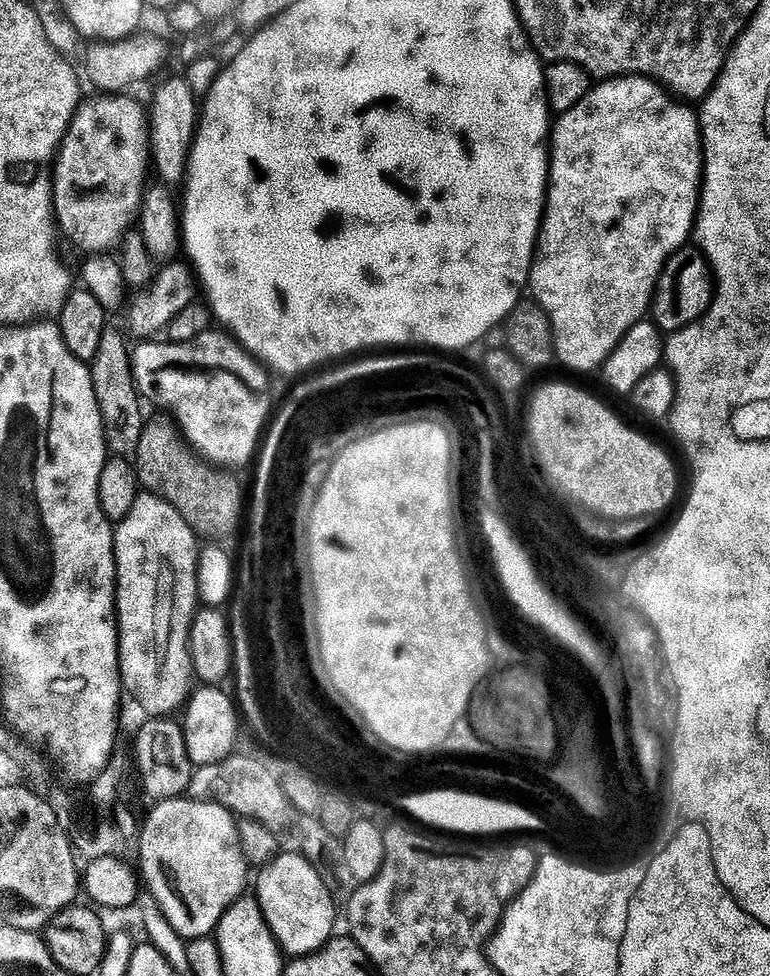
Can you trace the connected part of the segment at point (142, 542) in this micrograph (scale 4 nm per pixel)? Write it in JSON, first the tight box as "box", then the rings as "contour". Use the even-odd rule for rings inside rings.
{"box":[116,494,202,718],"contour":[[[140,494],[136,497],[136,502],[127,517],[119,521],[116,528],[116,563],[118,565],[118,627],[120,630],[120,674],[122,684],[132,696],[140,692],[144,700],[148,700],[148,708],[156,708],[156,718],[164,718],[164,708],[169,708],[171,713],[175,713],[179,706],[176,700],[183,705],[189,699],[188,687],[194,684],[194,678],[188,675],[188,667],[194,664],[194,657],[188,653],[190,642],[184,638],[184,628],[192,631],[192,625],[188,622],[188,612],[198,612],[198,600],[192,597],[192,564],[200,564],[202,551],[201,541],[198,539],[195,530],[188,524],[186,518],[173,506],[170,501],[153,494]]]}

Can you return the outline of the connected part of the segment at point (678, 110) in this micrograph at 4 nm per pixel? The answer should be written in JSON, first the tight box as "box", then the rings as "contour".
{"box":[535,76,704,368],"contour":[[[617,76],[597,83],[586,99],[578,102],[578,106],[569,112],[559,113],[550,137],[548,203],[535,258],[538,264],[535,286],[549,312],[552,312],[553,320],[556,320],[560,353],[569,364],[588,368],[589,365],[597,364],[597,361],[608,360],[627,332],[649,315],[668,261],[689,243],[687,240],[693,235],[704,183],[704,138],[697,109],[673,98],[657,81],[647,76]]]}

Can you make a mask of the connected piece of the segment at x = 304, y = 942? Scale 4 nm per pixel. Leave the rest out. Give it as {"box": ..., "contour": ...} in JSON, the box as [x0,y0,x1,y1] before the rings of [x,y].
{"box":[254,852,336,958],"contour":[[[288,852],[285,856],[279,856],[268,862],[273,864],[268,864],[261,870],[260,877],[256,880],[254,896],[260,901],[260,909],[263,910],[276,939],[280,941],[281,949],[292,958],[310,956],[333,939],[335,932],[332,931],[336,928],[336,904],[332,901],[332,892],[328,889],[327,882],[320,877],[319,870],[311,864],[312,860],[307,855],[295,856],[294,853]]]}

